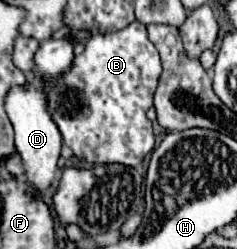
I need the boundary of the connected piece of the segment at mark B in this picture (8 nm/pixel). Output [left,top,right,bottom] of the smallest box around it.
[48,21,160,167]

